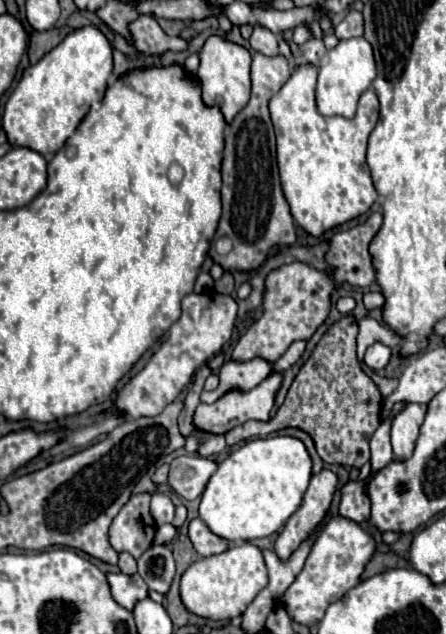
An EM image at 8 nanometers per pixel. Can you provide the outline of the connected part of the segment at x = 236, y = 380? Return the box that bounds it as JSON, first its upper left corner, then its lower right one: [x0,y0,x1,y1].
[201,356,273,404]

